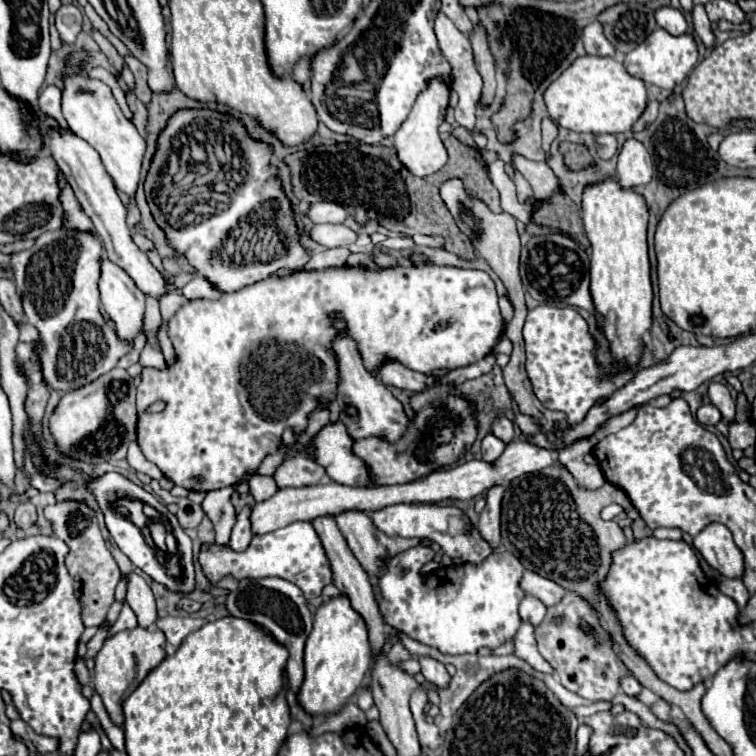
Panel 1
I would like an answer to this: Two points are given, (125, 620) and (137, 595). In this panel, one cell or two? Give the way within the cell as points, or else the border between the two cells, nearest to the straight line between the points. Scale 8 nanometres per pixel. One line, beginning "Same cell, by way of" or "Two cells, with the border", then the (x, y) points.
Two cells, with the border (124, 602), (126, 604), (129, 604), (130, 608), (134, 610), (134, 614), (136, 614), (137, 616), (137, 621), (139, 625)

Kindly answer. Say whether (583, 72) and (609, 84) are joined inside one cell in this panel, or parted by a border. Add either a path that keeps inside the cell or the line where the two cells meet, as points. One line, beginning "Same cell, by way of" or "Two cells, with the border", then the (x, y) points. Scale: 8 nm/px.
Same cell, by way of (598, 77)

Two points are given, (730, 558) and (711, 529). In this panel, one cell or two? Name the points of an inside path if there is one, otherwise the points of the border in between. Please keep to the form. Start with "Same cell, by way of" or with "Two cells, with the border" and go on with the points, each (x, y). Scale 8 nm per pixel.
Same cell, by way of (725, 561)

